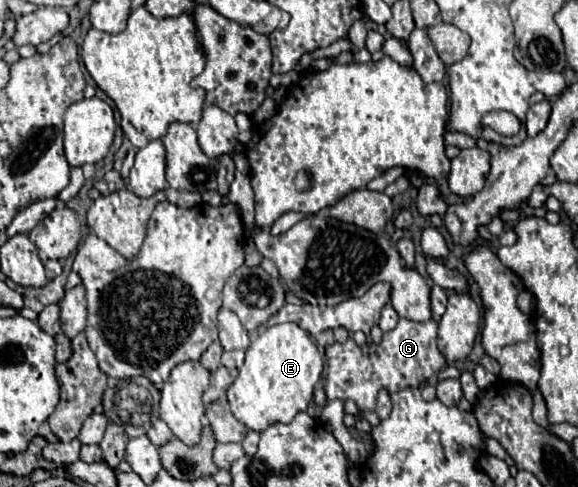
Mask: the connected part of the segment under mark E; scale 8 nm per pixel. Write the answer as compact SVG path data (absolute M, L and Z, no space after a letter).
M276 324L256 336L246 350L246 362L228 388L232 414L250 430L262 432L274 422L288 424L312 400L314 384L320 380L324 360L308 332L298 324Z

